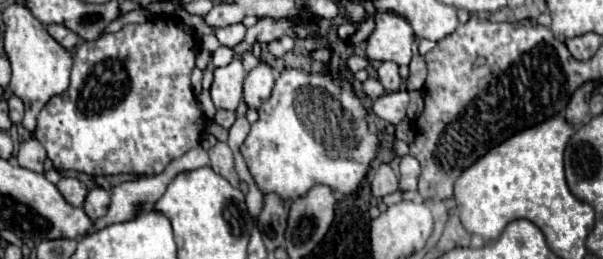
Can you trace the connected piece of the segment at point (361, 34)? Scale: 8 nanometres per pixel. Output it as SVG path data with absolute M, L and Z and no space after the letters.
M368 16L360 26L358 26L358 30L356 30L356 34L354 36L350 36L350 44L352 46L356 46L356 44L360 44L360 42L364 42L370 34L372 34L372 30L374 30L374 20L372 20L372 16Z

